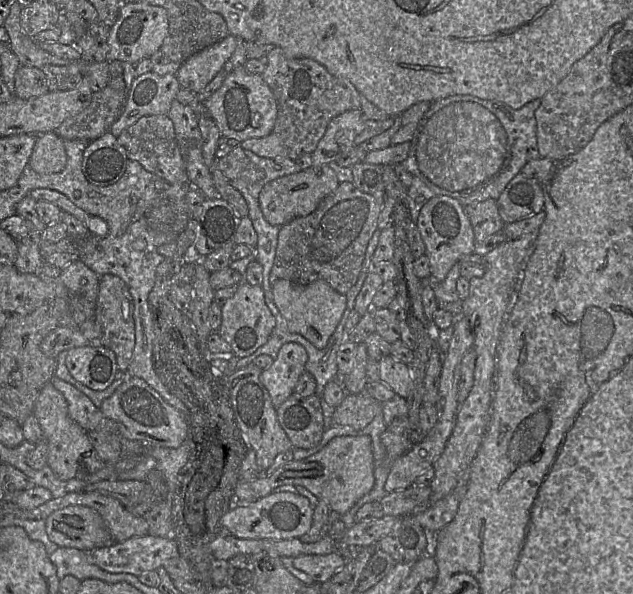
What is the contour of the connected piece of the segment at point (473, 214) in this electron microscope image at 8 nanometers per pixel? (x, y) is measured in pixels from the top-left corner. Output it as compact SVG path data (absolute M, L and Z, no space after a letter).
M487 199L464 206L464 212L470 221L477 243L489 239L505 226L498 213L496 200Z

